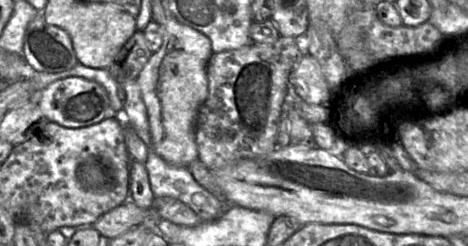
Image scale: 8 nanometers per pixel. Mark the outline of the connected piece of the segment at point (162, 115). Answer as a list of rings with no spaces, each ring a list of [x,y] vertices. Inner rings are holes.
[[[177,19],[169,20],[168,22],[160,25],[160,27],[161,27],[161,34],[163,36],[162,46],[157,52],[154,52],[151,55],[151,57],[145,64],[144,68],[142,69],[142,71],[140,72],[136,80],[137,83],[139,84],[141,90],[141,96],[146,106],[148,120],[149,120],[150,134],[151,134],[152,144],[155,152],[168,164],[187,167],[190,163],[198,159],[198,148],[195,140],[195,123],[196,123],[198,110],[200,106],[205,102],[208,96],[207,64],[210,57],[213,54],[212,44],[210,39],[207,36],[205,36],[203,33],[179,22]]]

